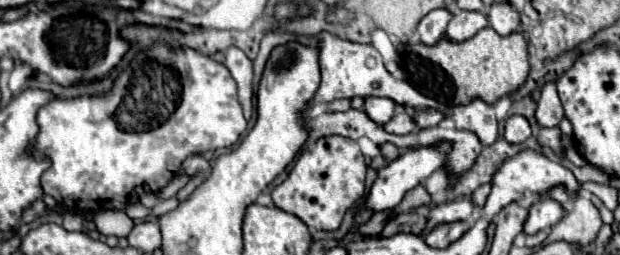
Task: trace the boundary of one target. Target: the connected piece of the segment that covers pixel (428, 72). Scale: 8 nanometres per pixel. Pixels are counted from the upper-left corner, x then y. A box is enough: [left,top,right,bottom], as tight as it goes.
[400,27,530,105]

